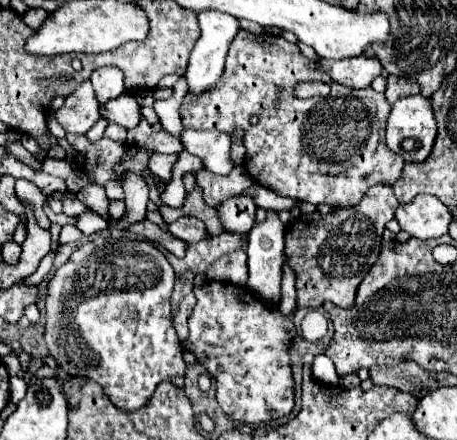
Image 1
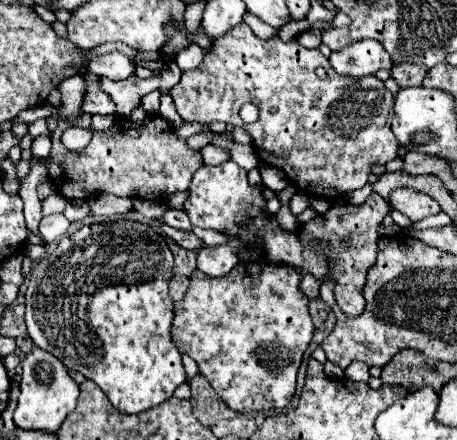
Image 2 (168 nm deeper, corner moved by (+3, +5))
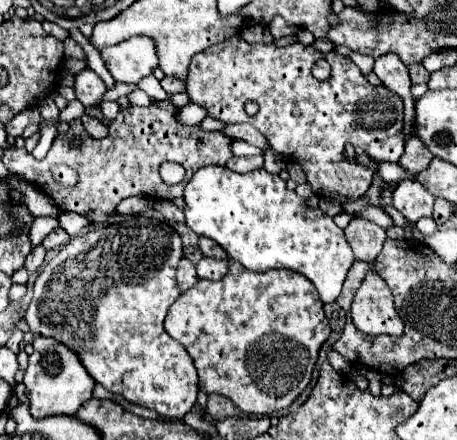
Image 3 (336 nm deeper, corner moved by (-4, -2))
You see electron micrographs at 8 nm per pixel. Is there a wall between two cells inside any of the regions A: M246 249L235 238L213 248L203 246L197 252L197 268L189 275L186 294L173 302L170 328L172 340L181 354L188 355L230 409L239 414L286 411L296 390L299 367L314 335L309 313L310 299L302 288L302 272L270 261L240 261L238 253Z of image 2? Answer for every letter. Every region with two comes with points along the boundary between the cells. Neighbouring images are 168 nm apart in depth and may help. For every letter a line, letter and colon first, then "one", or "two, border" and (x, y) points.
A: two, border (240, 261), (225, 274), (217, 277), (209, 276), (197, 269)

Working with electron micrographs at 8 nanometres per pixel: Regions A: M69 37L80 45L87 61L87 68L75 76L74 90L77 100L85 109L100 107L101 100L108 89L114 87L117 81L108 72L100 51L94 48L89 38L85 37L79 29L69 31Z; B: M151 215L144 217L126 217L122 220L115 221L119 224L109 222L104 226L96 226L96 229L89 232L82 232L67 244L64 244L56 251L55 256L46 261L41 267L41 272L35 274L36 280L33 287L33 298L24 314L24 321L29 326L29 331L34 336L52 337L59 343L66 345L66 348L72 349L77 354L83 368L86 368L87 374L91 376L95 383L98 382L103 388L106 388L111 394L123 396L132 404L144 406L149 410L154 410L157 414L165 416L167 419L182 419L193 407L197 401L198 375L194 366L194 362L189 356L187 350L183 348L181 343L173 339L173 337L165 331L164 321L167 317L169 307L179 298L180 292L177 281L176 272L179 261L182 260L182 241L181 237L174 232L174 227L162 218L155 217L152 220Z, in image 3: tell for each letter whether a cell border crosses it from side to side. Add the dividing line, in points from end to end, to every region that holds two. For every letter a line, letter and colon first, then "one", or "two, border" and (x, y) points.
A: two, border (87, 67), (98, 76), (107, 89)
B: one

